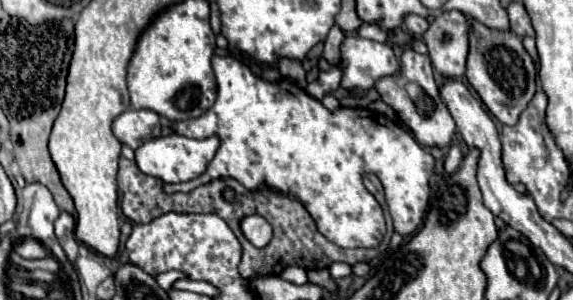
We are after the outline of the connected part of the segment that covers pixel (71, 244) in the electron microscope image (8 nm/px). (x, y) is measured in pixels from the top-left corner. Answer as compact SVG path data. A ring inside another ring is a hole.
M61 211L59 219L55 221L55 235L63 247L63 251L67 253L67 259L73 263L77 257L79 257L79 245L77 245L77 239L75 239L75 221L69 213Z

